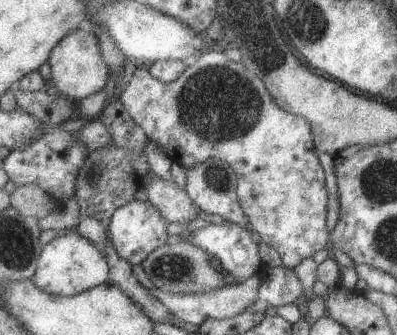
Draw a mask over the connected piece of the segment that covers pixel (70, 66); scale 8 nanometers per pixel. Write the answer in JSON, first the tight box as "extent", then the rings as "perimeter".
{"extent":[48,24,112,103],"perimeter":[[[88,24],[64,37],[52,51],[48,63],[51,67],[51,81],[57,87],[58,93],[74,103],[112,87],[112,79],[109,77],[110,67],[101,51],[100,39]]]}

